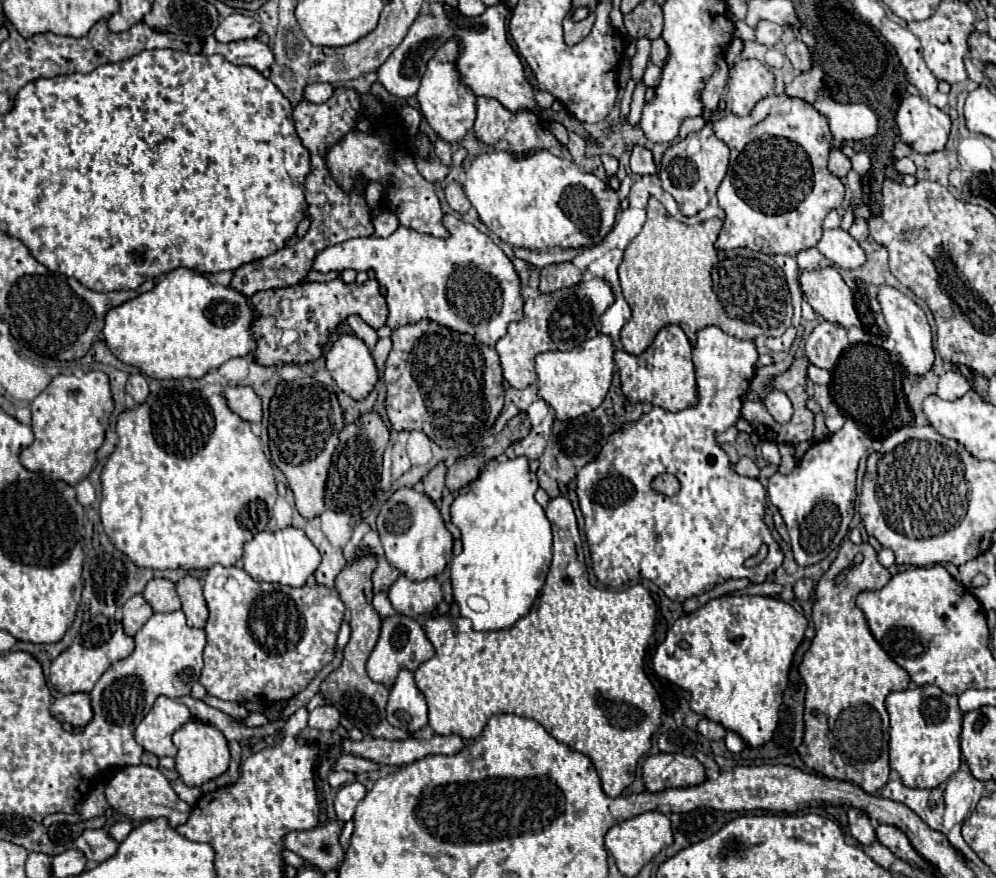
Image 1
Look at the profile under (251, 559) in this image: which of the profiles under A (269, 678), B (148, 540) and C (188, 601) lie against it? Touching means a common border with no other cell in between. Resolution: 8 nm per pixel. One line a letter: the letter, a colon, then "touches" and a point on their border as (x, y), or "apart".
A: touches (269, 582)
B: touches (247, 541)
C: apart

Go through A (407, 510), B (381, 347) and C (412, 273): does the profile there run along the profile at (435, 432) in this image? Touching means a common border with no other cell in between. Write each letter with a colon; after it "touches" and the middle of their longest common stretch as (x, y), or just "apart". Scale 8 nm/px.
A: apart
B: touches (387, 355)
C: touches (447, 328)

